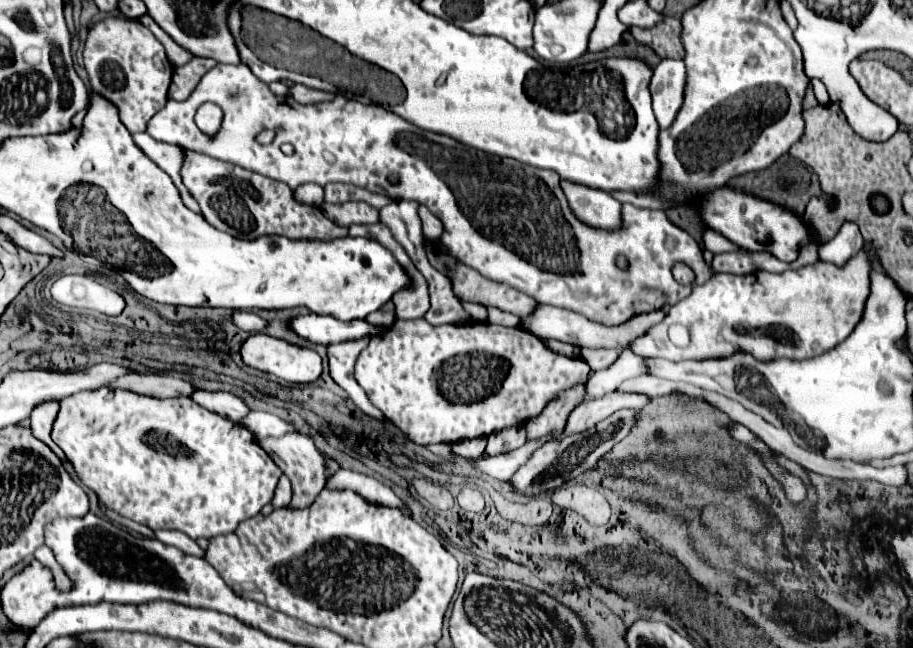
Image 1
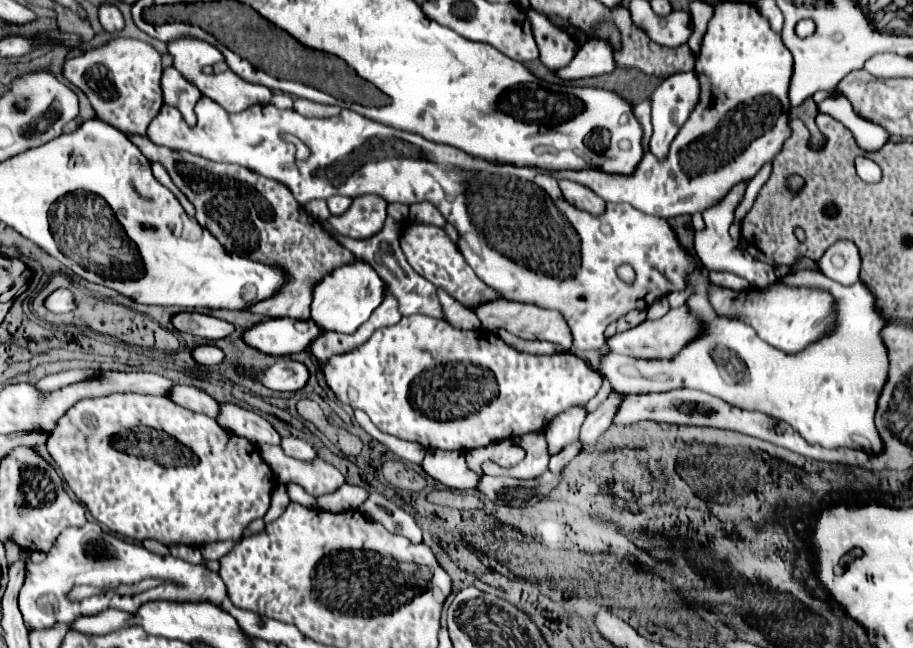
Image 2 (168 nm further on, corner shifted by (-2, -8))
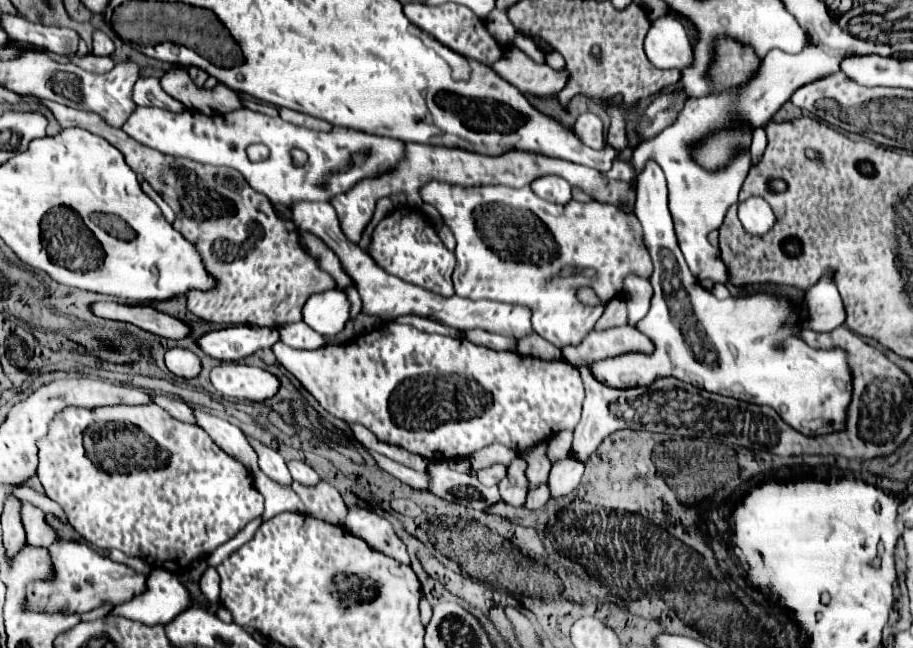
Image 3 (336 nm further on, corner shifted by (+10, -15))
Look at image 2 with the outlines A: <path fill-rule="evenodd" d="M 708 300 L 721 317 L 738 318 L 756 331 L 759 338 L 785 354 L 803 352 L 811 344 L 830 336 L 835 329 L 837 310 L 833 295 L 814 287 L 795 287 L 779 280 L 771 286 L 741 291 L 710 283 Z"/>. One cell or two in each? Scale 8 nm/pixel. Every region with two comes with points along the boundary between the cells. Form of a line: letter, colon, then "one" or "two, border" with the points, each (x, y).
A: one

